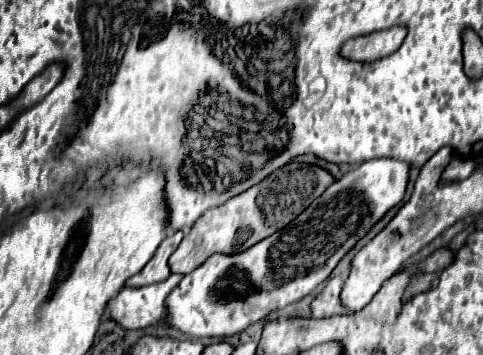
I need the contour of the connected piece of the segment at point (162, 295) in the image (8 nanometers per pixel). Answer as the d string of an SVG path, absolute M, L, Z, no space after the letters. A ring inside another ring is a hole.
M171 274L165 282L149 284L141 288L123 288L107 304L107 314L125 330L141 330L157 324L165 316L163 300L169 296L171 288L179 284L183 276Z

